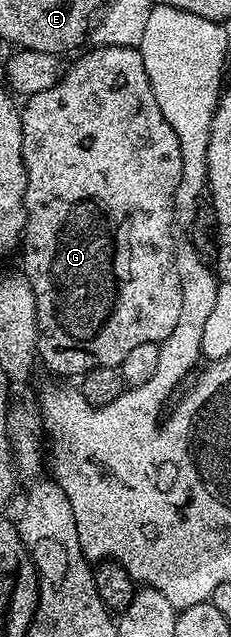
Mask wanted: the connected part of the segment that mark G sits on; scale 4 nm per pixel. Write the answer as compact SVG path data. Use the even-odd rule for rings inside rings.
M92 46L92 51L84 50L78 56L79 60L71 68L64 70L60 74L59 80L53 85L53 89L45 89L36 95L26 96L25 102L21 107L21 129L23 130L23 160L27 170L27 192L25 193L25 205L27 206L27 224L23 227L21 236L21 252L23 251L22 274L26 275L29 285L35 294L37 301L37 325L39 326L39 349L37 352L41 363L44 363L49 370L55 375L76 375L82 377L88 371L98 367L119 367L125 361L127 354L131 352L136 345L145 345L146 343L163 342L169 333L173 333L174 327L177 326L177 317L181 317L181 285L177 277L175 268L175 242L171 227L175 223L175 194L177 185L181 185L181 145L177 145L177 133L173 133L173 128L169 126L169 121L161 113L161 105L157 105L157 97L153 97L153 85L149 85L149 73L145 73L145 61L141 57L138 47L104 47Z

